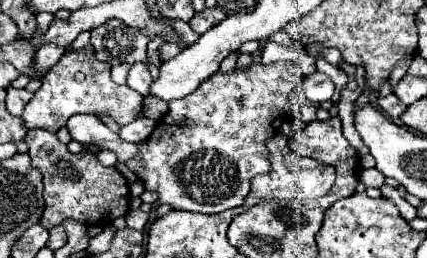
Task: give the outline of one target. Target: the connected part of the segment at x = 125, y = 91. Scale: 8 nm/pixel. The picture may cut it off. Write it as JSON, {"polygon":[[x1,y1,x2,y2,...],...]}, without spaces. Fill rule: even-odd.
{"polygon":[[88,46,78,52,66,52,60,58,60,62,46,72,40,90,24,108,22,124,26,130,42,128,56,134,62,126,66,126,66,120,74,114,108,112,118,122,118,126,126,126,136,120,140,112,140,104,142,104,142,96,128,86,114,84,110,78,110,66,98,62,94,58,94,50]]}

